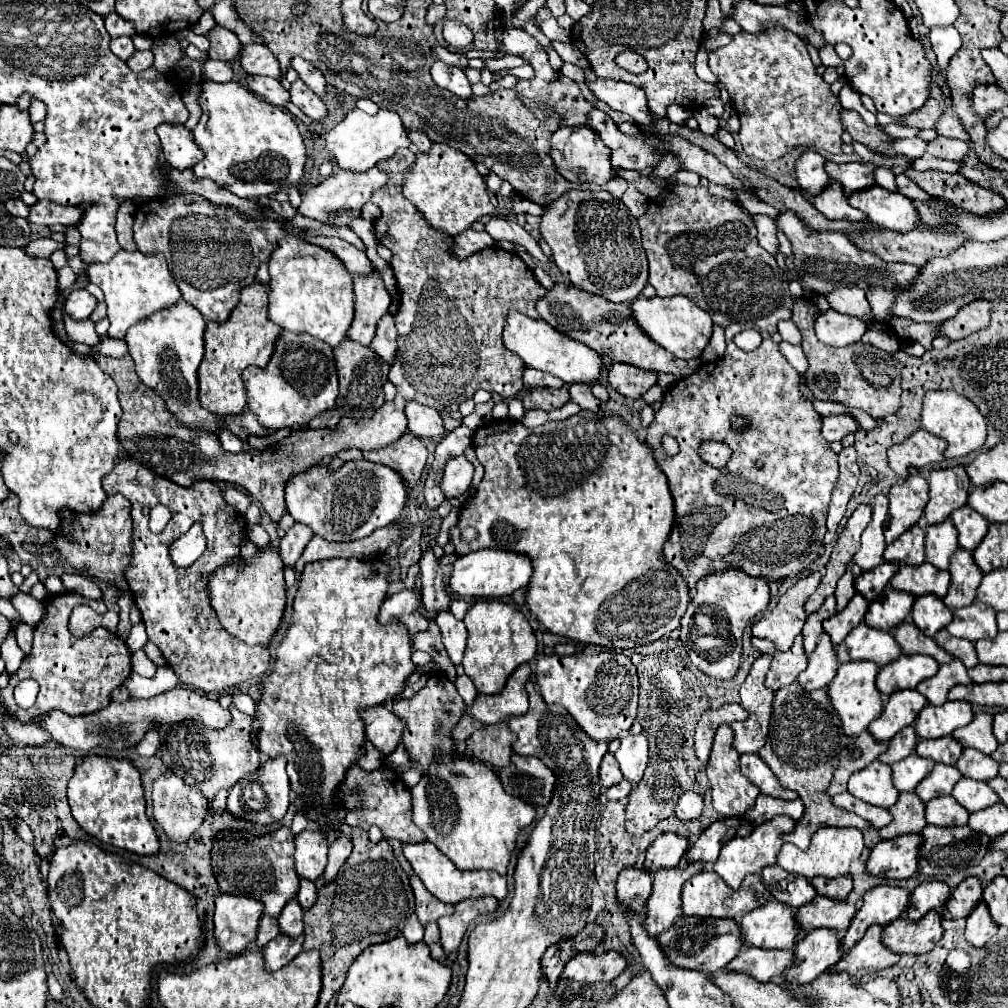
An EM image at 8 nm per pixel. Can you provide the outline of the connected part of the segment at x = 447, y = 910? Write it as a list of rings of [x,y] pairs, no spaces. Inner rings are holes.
[[[415,874],[411,876],[411,888],[415,894],[415,914],[419,916],[421,924],[437,922],[441,916],[453,914],[453,906],[447,906],[447,904],[439,902],[433,894],[429,894],[429,890],[423,886],[419,876],[415,876]]]

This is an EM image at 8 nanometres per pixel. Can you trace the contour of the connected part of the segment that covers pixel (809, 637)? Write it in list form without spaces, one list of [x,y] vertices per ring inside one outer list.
[[[813,612],[813,614],[809,614],[809,618],[807,618],[807,622],[805,622],[805,628],[803,628],[803,646],[805,646],[805,654],[809,656],[813,650],[815,650],[815,646],[817,646],[817,640],[819,640],[819,634],[823,632],[823,628],[821,628],[821,622],[825,620],[825,616],[821,614],[821,612]]]

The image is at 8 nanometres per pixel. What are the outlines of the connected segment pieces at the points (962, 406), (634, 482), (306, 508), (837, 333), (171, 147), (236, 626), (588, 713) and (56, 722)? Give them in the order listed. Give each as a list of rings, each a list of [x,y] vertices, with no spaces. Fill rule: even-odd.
[[[951,390],[927,392],[925,398],[923,398],[921,422],[923,422],[925,430],[947,440],[949,446],[945,450],[945,458],[949,458],[949,460],[967,456],[967,454],[979,450],[985,444],[985,436],[987,436],[985,418],[981,416],[981,412],[977,410],[977,406],[971,400],[967,400],[965,396],[961,396],[957,392],[951,392]]]
[[[581,410],[577,416],[571,416],[561,422],[547,422],[537,428],[525,428],[515,420],[493,420],[489,424],[483,424],[475,436],[473,436],[473,446],[477,452],[477,460],[485,468],[485,476],[477,488],[477,494],[469,500],[469,504],[461,510],[461,522],[449,532],[449,542],[455,548],[455,554],[467,554],[471,550],[481,550],[481,548],[495,548],[495,550],[509,550],[517,552],[523,556],[529,556],[533,564],[533,576],[529,580],[529,594],[525,592],[525,600],[529,610],[535,614],[535,618],[551,632],[559,634],[571,640],[579,640],[585,644],[599,644],[599,646],[609,646],[609,648],[635,648],[641,644],[655,642],[663,638],[665,634],[673,632],[679,628],[679,620],[683,618],[687,604],[689,604],[689,592],[687,586],[677,570],[665,570],[667,564],[663,562],[663,542],[667,540],[671,526],[673,526],[673,498],[667,486],[667,478],[663,472],[657,468],[653,452],[649,446],[645,446],[635,432],[619,418],[619,416],[609,416],[603,410],[591,412],[591,410]],[[473,526],[477,528],[479,536],[471,544],[461,544],[461,528]]]
[[[367,460],[345,462],[339,470],[327,470],[325,466],[309,468],[285,484],[285,504],[291,516],[329,542],[361,540],[373,530],[393,524],[401,516],[405,502],[407,488],[403,478],[389,466]]]
[[[827,310],[815,324],[817,338],[829,346],[847,346],[865,334],[865,322],[853,316]]]
[[[161,124],[157,128],[157,136],[161,140],[161,150],[165,162],[175,170],[193,168],[203,160],[203,152],[193,142],[193,134],[185,130],[185,126],[169,126]]]
[[[261,548],[261,554],[257,554],[251,562],[239,558],[235,564],[219,568],[211,580],[209,580],[209,592],[211,592],[211,606],[217,612],[219,622],[223,628],[239,638],[241,642],[253,644],[253,646],[263,646],[267,648],[275,636],[275,632],[281,626],[285,604],[287,604],[287,592],[285,592],[285,578],[283,578],[283,560],[279,558],[279,552],[275,548]]]
[[[613,652],[543,656],[537,660],[537,686],[547,704],[565,706],[565,710],[575,718],[583,732],[595,742],[611,742],[621,738],[635,722],[639,684],[637,668],[629,656]]]
[[[173,688],[169,692],[163,692],[155,698],[149,700],[127,700],[127,702],[111,702],[107,708],[101,708],[91,714],[81,714],[81,716],[69,716],[63,714],[61,710],[51,710],[41,716],[43,718],[43,728],[49,732],[49,736],[75,752],[91,754],[99,750],[107,752],[121,752],[123,748],[139,744],[143,734],[151,728],[151,724],[169,724],[169,722],[183,722],[183,720],[197,720],[209,728],[221,730],[231,722],[231,712],[221,708],[221,704],[209,696],[203,696],[199,692],[187,690],[187,688]]]

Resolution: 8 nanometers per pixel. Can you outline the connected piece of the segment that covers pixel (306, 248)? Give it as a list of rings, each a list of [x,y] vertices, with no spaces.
[[[287,236],[279,240],[271,254],[269,274],[269,318],[275,324],[295,334],[307,332],[333,348],[345,340],[353,322],[355,294],[351,290],[351,274],[347,274],[343,262],[339,262],[335,254],[303,238]]]

